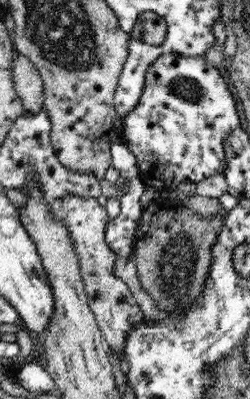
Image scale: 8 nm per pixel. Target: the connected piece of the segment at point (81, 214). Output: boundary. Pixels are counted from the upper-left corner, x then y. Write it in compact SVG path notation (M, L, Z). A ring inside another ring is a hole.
M75 195L65 196L61 199L50 199L49 207L51 213L57 220L64 221L69 229L69 237L71 237L76 247L77 257L79 260L79 272L81 279L85 283L85 293L89 307L96 316L97 324L105 338L105 345L110 346L114 352L118 354L124 368L124 342L126 334L137 328L137 325L144 319L143 311L139 309L139 305L135 301L133 294L127 287L127 284L119 277L113 275L113 265L117 260L117 255L109 249L109 245L105 243L105 229L110 221L107 211L95 198L85 198Z

